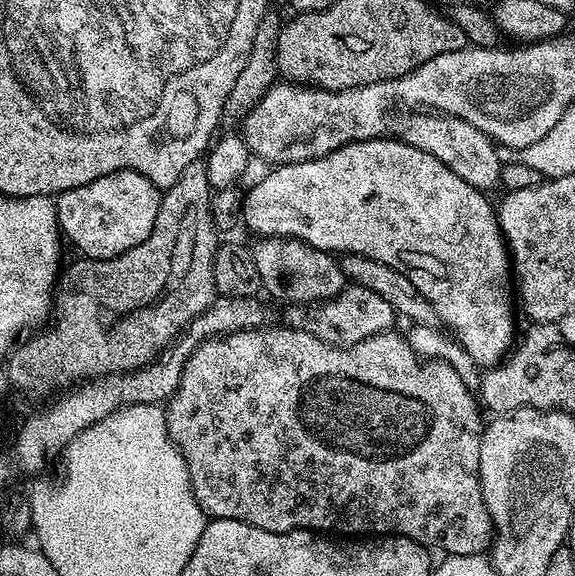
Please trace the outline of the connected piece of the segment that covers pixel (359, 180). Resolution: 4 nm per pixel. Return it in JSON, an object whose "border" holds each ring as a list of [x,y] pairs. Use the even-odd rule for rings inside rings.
{"border":[[[379,135],[368,139],[367,141],[349,141],[344,147],[340,147],[336,151],[332,151],[328,155],[323,157],[317,157],[311,161],[301,161],[300,163],[292,163],[291,165],[279,165],[277,167],[271,168],[269,170],[271,173],[266,173],[254,186],[249,190],[245,190],[242,199],[242,211],[240,214],[241,220],[246,221],[246,225],[254,233],[264,233],[263,236],[266,237],[295,237],[297,241],[303,241],[308,243],[312,247],[317,249],[322,249],[326,253],[332,253],[335,255],[357,255],[359,257],[367,257],[373,261],[379,261],[380,263],[388,263],[388,267],[392,267],[396,271],[400,271],[409,281],[412,283],[412,287],[416,287],[416,291],[420,291],[420,295],[424,295],[424,299],[428,302],[431,307],[436,311],[438,316],[438,321],[441,322],[443,326],[452,334],[453,340],[458,341],[464,347],[464,351],[468,351],[468,355],[472,355],[472,359],[480,367],[493,367],[503,360],[511,352],[510,344],[514,341],[514,309],[516,313],[516,301],[512,296],[512,258],[510,256],[510,250],[507,246],[506,239],[502,235],[502,227],[498,223],[498,215],[495,206],[492,204],[490,206],[490,201],[485,192],[476,187],[472,187],[472,183],[464,183],[464,179],[460,179],[460,175],[456,175],[456,171],[452,171],[448,167],[444,167],[444,163],[440,163],[440,159],[436,159],[436,155],[428,155],[428,151],[420,151],[420,147],[412,147],[408,143],[404,143],[401,139],[394,139],[394,141],[389,141],[386,135]]]}

